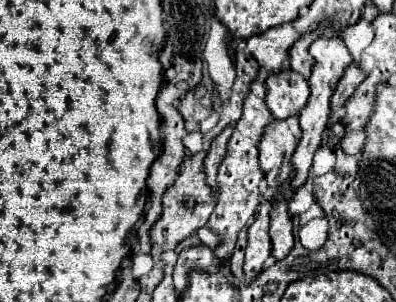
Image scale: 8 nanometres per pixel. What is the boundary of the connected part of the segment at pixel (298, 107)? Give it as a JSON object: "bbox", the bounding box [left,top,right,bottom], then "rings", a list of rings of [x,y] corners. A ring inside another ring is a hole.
{"bbox":[265,72,309,120],"rings":[[[279,72],[267,78],[265,104],[275,120],[285,120],[297,116],[309,100],[309,84],[303,76],[289,72]]]}

